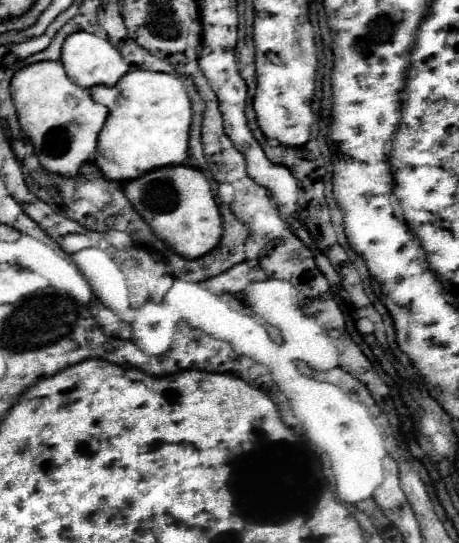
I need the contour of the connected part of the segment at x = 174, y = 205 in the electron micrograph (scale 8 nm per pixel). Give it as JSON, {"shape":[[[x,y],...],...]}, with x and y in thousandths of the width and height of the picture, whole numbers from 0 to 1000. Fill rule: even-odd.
{"shape":[[[359,306],[355,313],[329,313],[320,317],[312,328],[298,328],[294,335],[277,335],[272,339],[272,361],[281,365],[281,372],[290,376],[294,390],[333,420],[333,427],[373,457],[381,460],[390,471],[399,475],[438,475],[451,464],[460,464],[477,442],[481,442],[481,394],[477,383],[468,376],[460,343],[451,335],[451,328],[416,306]]]}

